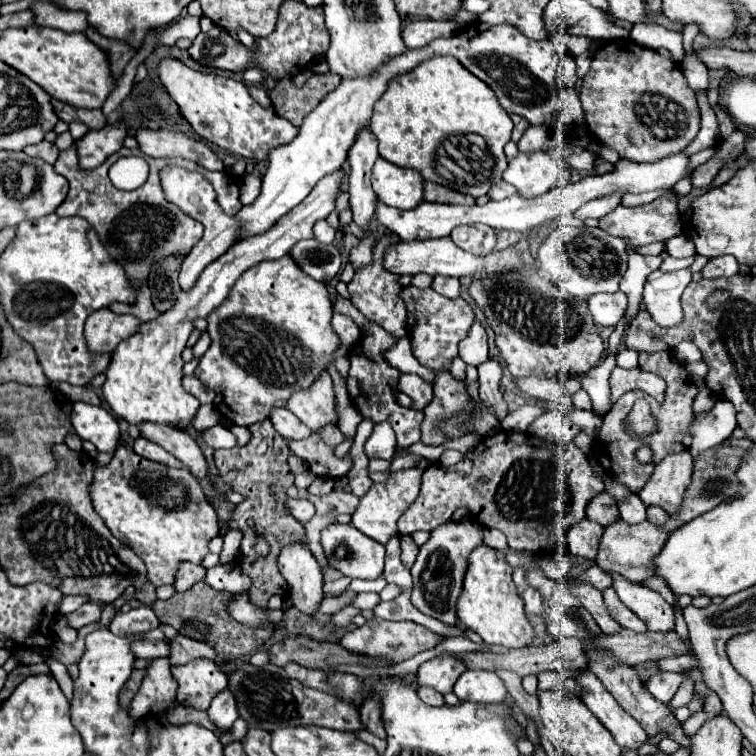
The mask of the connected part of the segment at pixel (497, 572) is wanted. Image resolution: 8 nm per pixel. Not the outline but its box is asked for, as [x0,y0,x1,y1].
[457,544,533,648]

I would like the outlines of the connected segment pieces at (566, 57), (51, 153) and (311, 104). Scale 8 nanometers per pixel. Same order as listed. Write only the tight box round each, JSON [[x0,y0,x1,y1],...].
[[557,54,577,88],[23,140,59,164],[269,74,339,126]]

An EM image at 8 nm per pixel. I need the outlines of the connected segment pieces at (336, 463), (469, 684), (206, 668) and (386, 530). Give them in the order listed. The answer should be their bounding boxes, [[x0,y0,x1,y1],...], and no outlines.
[[291,438,351,478],[453,670,507,704],[171,658,227,710],[353,468,423,544]]

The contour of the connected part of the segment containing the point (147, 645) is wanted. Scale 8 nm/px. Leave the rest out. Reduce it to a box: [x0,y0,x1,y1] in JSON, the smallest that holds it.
[131,640,169,658]

